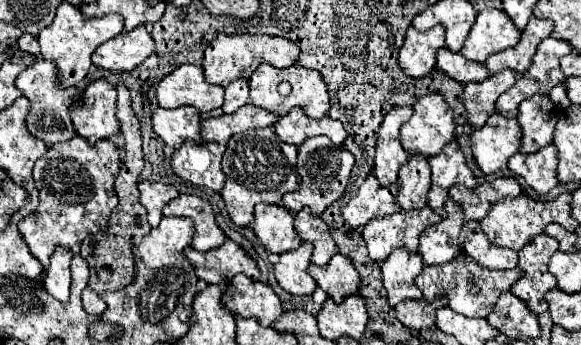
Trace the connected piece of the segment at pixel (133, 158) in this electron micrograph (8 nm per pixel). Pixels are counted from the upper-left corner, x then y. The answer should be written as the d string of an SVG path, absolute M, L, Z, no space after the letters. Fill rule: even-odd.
M124 82L116 84L118 90L118 110L116 116L122 122L122 134L126 138L126 156L124 156L124 166L122 172L116 176L114 182L114 190L118 194L118 206L114 208L114 212L108 218L106 228L102 228L100 232L88 236L82 244L80 244L80 256L84 260L88 260L90 266L90 280L88 286L102 294L106 290L116 292L126 288L128 284L134 282L136 278L136 262L134 262L134 254L132 248L136 242L142 242L142 238L150 232L150 224L146 220L146 208L140 204L140 192L138 192L138 176L144 168L144 154L142 154L142 134L140 134L140 120L134 114L132 108L132 100L130 100L130 90Z

